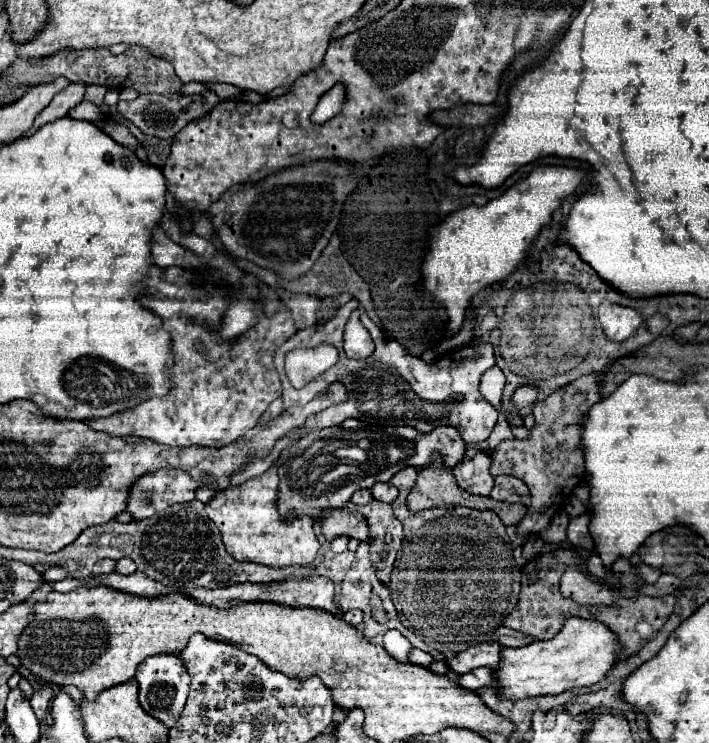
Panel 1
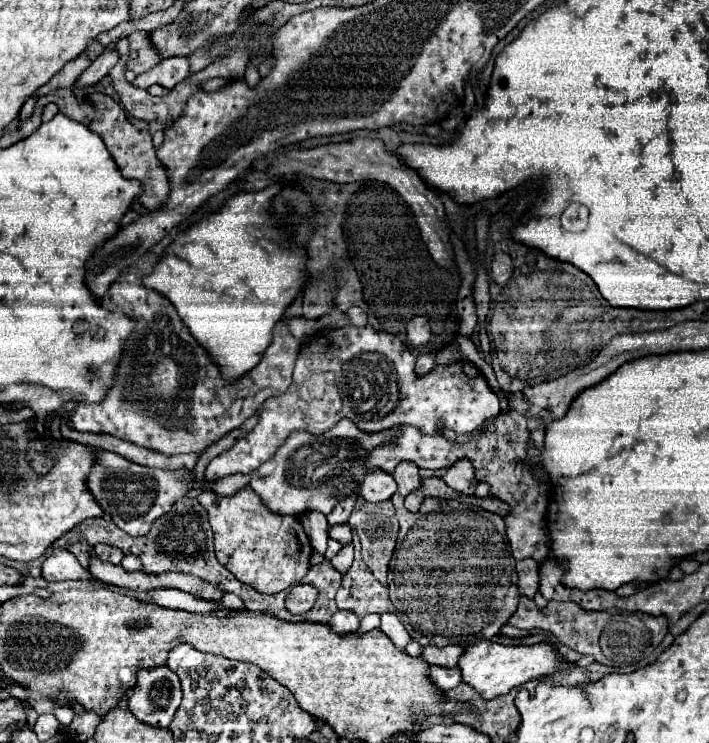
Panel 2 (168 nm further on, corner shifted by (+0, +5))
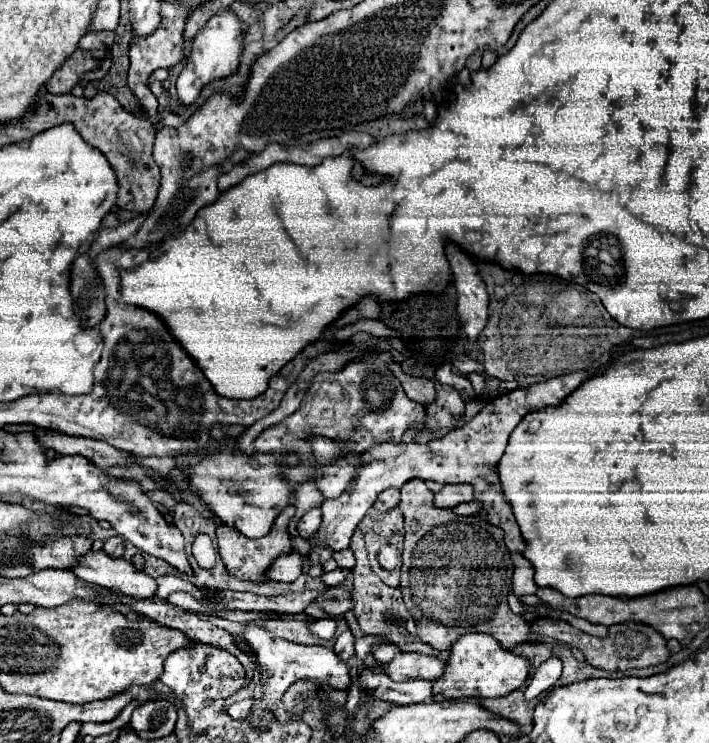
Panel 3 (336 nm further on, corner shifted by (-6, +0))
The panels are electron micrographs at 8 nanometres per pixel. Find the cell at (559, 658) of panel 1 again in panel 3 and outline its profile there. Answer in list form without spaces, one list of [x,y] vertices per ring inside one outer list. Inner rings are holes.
[[[466,634],[454,642],[448,662],[446,662],[444,676],[434,680],[434,694],[442,694],[444,698],[502,698],[502,696],[508,696],[510,692],[518,690],[528,680],[530,668],[532,668],[532,664],[528,658],[516,656],[514,652],[506,652],[504,648],[498,648],[498,644],[492,636]]]

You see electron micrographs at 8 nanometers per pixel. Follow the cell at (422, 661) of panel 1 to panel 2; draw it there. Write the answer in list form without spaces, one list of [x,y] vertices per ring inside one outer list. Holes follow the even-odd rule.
[[[394,613],[382,615],[382,623],[380,623],[378,629],[380,629],[398,649],[404,649],[404,647],[408,645],[408,641],[412,641],[410,635],[408,635],[408,631],[404,629],[402,621],[400,621]]]

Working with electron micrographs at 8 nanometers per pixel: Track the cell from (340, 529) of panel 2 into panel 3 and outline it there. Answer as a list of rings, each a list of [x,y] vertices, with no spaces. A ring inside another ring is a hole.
[[[344,548],[342,552],[334,552],[334,560],[338,562],[340,568],[354,568],[354,564],[356,564],[354,552],[350,552],[350,548]]]

